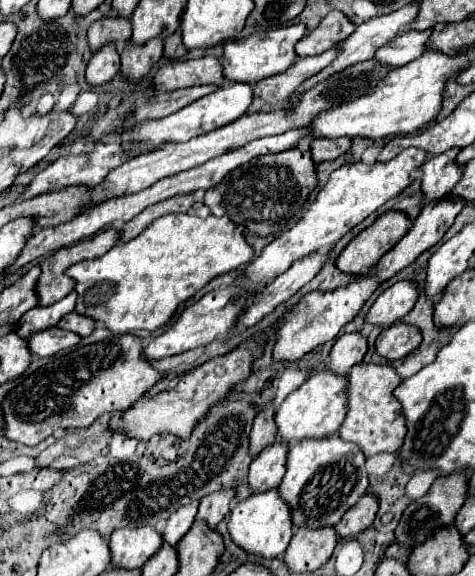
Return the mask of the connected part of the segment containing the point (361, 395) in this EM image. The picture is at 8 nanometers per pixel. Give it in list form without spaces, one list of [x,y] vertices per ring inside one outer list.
[[[359,363],[353,365],[347,375],[347,415],[339,427],[343,441],[355,443],[365,457],[377,453],[395,453],[405,437],[405,417],[399,401],[393,397],[393,389],[401,383],[391,365]]]

